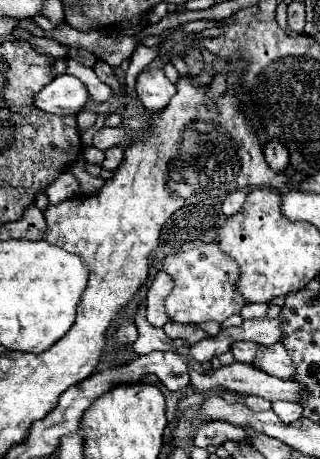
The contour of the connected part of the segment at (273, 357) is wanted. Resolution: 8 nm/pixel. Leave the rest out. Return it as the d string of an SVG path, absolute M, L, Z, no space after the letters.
M282 343L262 347L262 355L258 355L258 369L280 379L292 379L294 375L294 363Z

